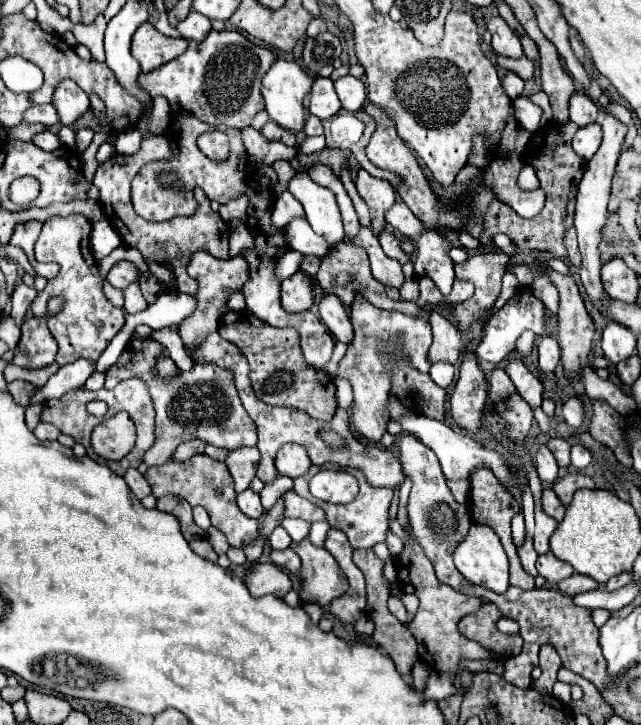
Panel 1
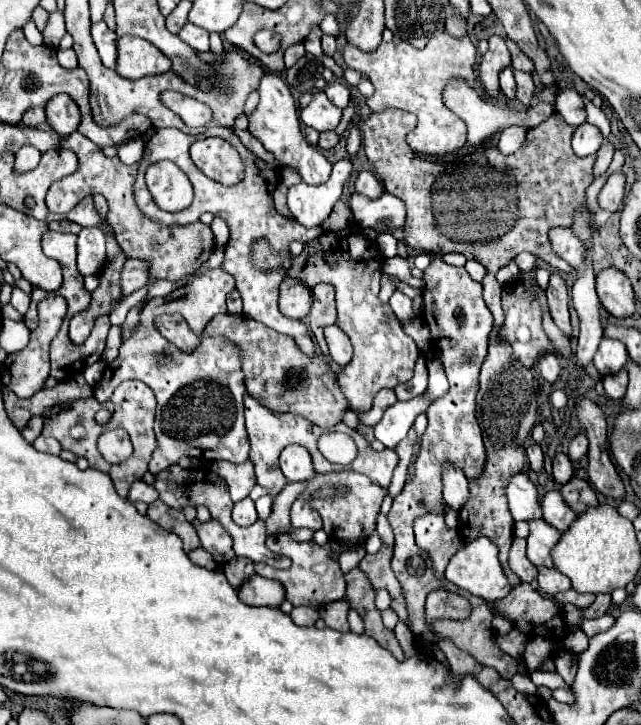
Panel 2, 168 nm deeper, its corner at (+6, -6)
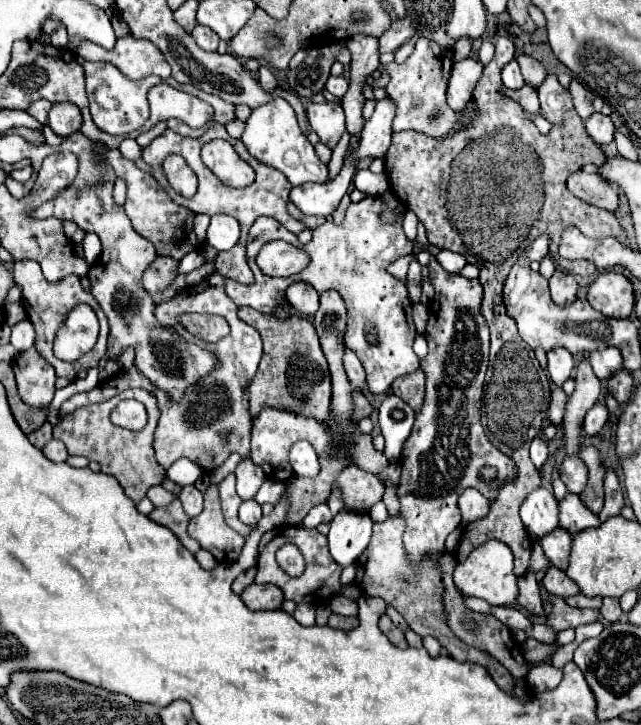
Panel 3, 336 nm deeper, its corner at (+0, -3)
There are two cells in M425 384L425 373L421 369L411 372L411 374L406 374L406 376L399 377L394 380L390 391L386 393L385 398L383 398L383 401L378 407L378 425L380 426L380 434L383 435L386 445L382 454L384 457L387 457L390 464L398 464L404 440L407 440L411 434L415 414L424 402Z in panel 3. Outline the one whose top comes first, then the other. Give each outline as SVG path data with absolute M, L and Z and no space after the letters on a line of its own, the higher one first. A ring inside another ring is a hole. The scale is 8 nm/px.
M418 369L394 380L389 392L409 404L416 414L424 402L425 384L425 373Z
M390 392L378 408L378 425L386 445L382 454L390 464L398 464L404 440L411 434L415 413L409 404Z

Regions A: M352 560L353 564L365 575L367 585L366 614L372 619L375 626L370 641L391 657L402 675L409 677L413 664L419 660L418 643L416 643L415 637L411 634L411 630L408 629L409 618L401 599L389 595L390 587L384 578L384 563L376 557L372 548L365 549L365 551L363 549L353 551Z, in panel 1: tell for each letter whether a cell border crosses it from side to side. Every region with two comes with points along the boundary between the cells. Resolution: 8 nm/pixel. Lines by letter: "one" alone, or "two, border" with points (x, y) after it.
A: two, border (390, 596), (387, 599), (388, 610), (401, 622), (407, 624)

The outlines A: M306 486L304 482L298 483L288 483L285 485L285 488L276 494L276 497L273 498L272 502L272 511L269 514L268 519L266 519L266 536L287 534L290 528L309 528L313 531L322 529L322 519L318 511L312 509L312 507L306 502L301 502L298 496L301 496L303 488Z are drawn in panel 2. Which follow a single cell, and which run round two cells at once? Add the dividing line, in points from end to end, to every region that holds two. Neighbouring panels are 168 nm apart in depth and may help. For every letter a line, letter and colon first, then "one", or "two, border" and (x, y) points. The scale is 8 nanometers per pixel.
A: two, border (297, 497), (289, 507), (289, 523), (292, 526)

